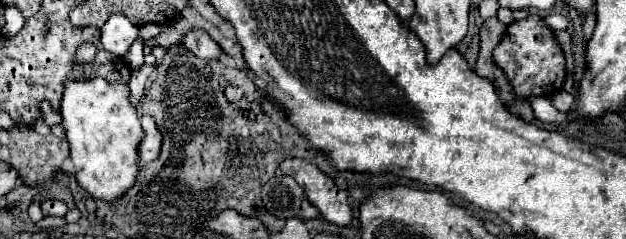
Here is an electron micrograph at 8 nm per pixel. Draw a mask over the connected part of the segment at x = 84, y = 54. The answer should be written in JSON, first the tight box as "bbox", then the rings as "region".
{"bbox":[73,42,97,64],"region":[[[85,42],[85,44],[81,44],[81,46],[77,48],[73,62],[75,62],[75,64],[91,64],[93,58],[95,58],[95,52],[97,52],[95,46],[89,44],[89,42]]]}

